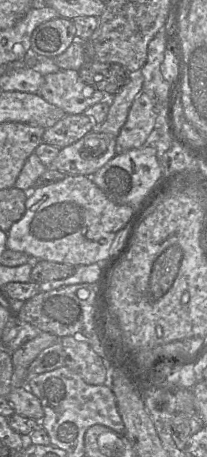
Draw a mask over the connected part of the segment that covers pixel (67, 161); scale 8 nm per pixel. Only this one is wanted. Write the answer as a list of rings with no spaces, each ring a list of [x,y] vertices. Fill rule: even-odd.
[[[96,129],[60,149],[47,169],[69,175],[91,176],[116,155],[116,137]]]

